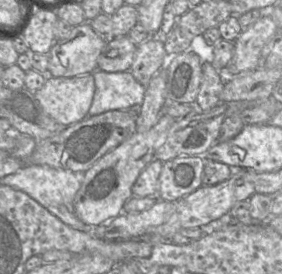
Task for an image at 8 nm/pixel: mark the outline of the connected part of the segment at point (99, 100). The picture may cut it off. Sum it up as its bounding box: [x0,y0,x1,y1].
[87,69,146,117]

